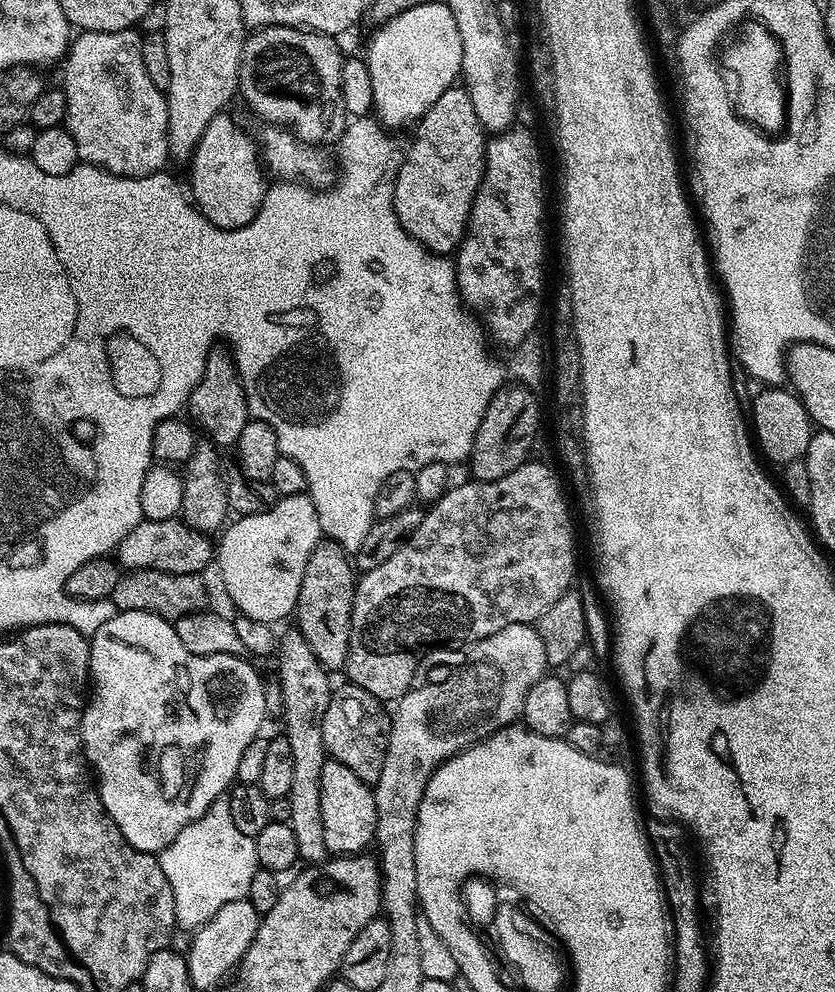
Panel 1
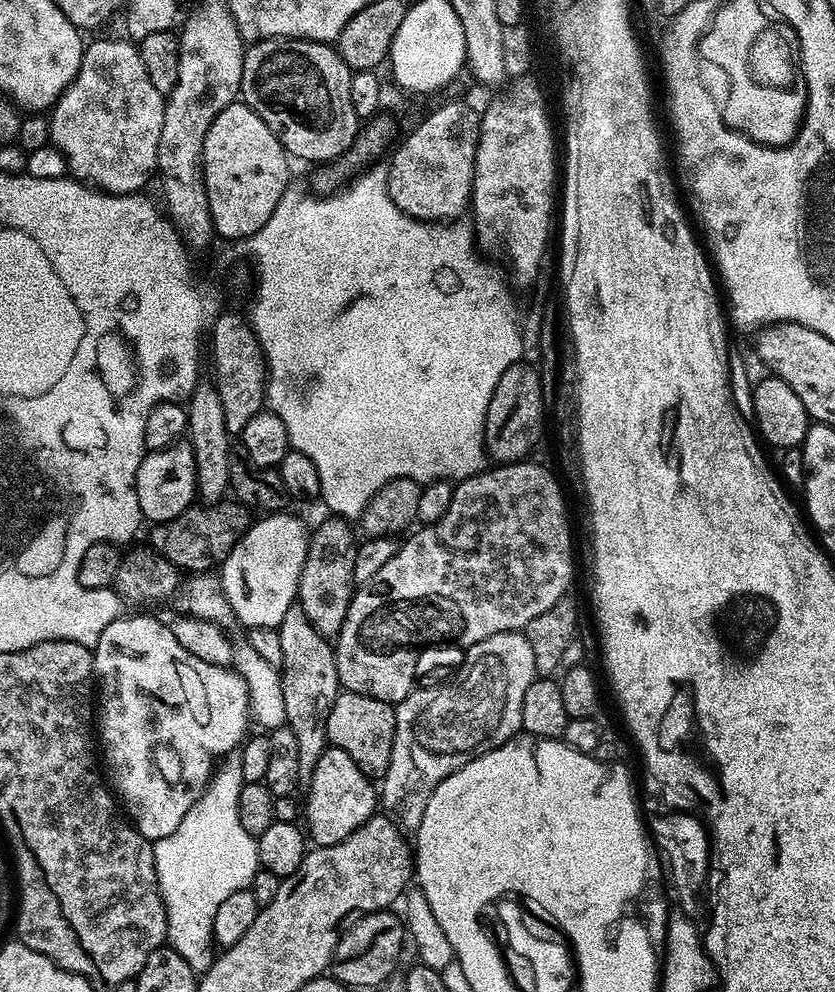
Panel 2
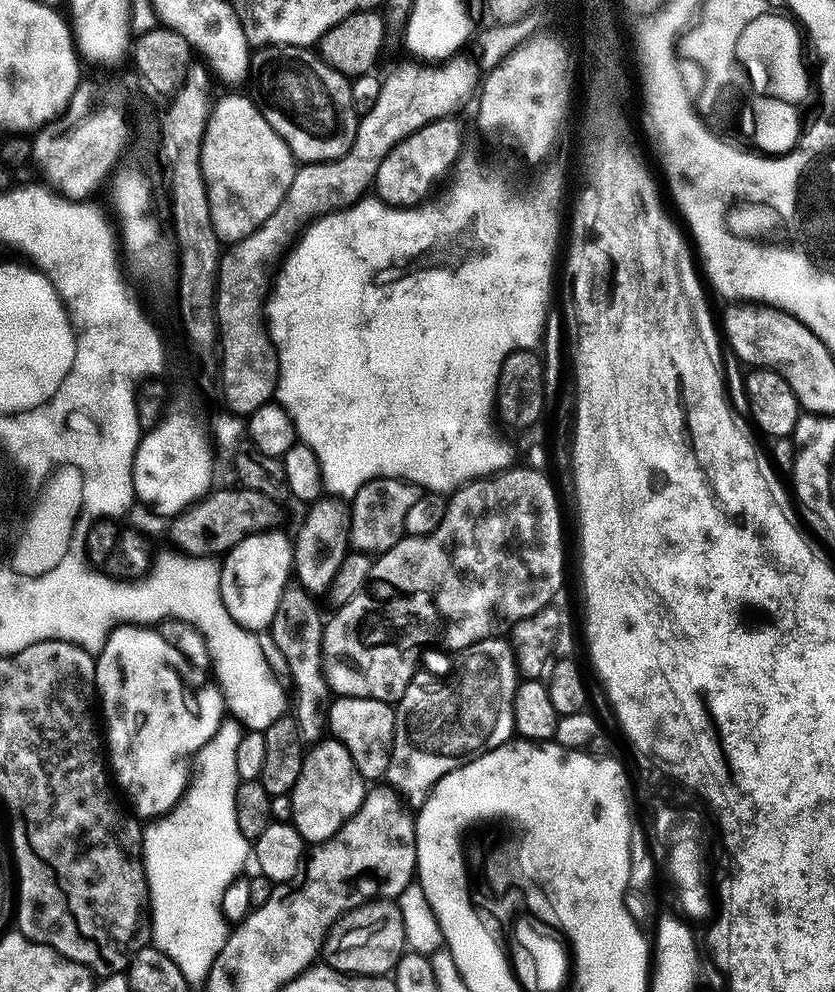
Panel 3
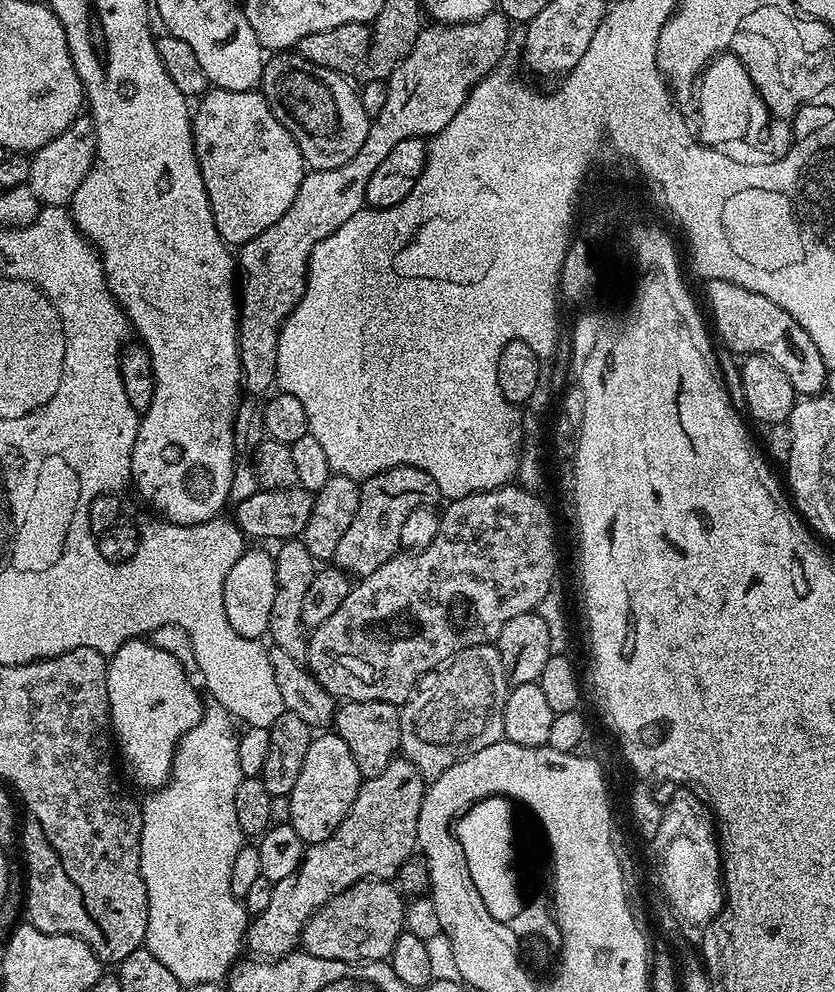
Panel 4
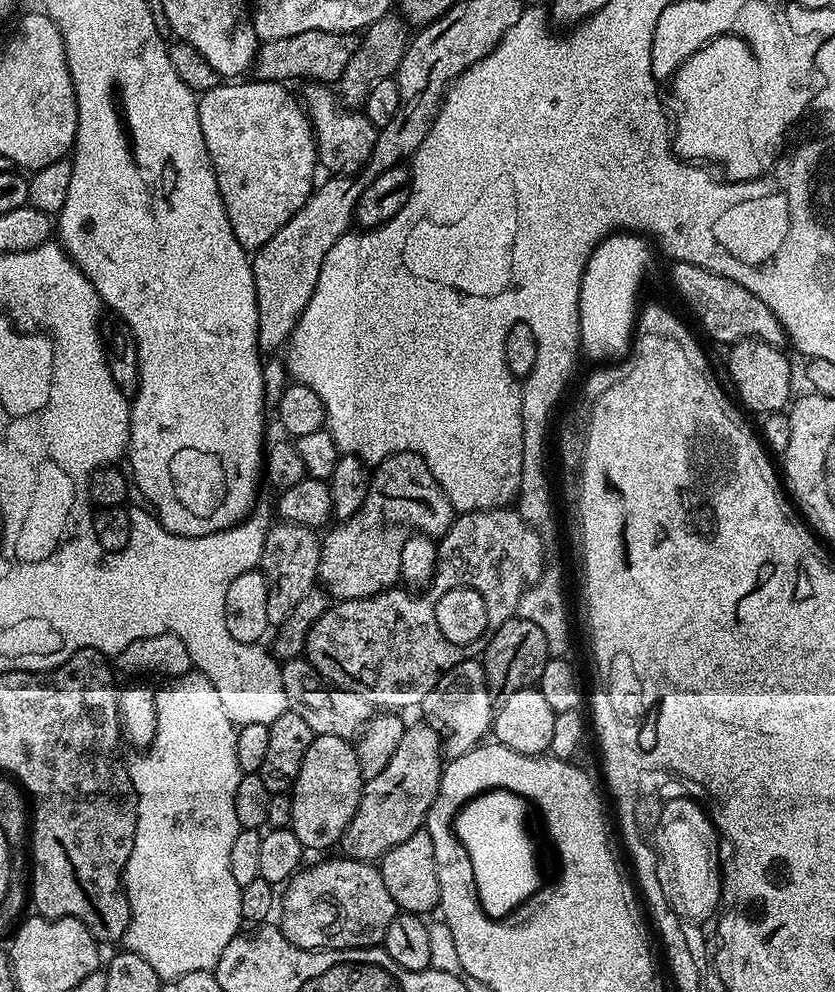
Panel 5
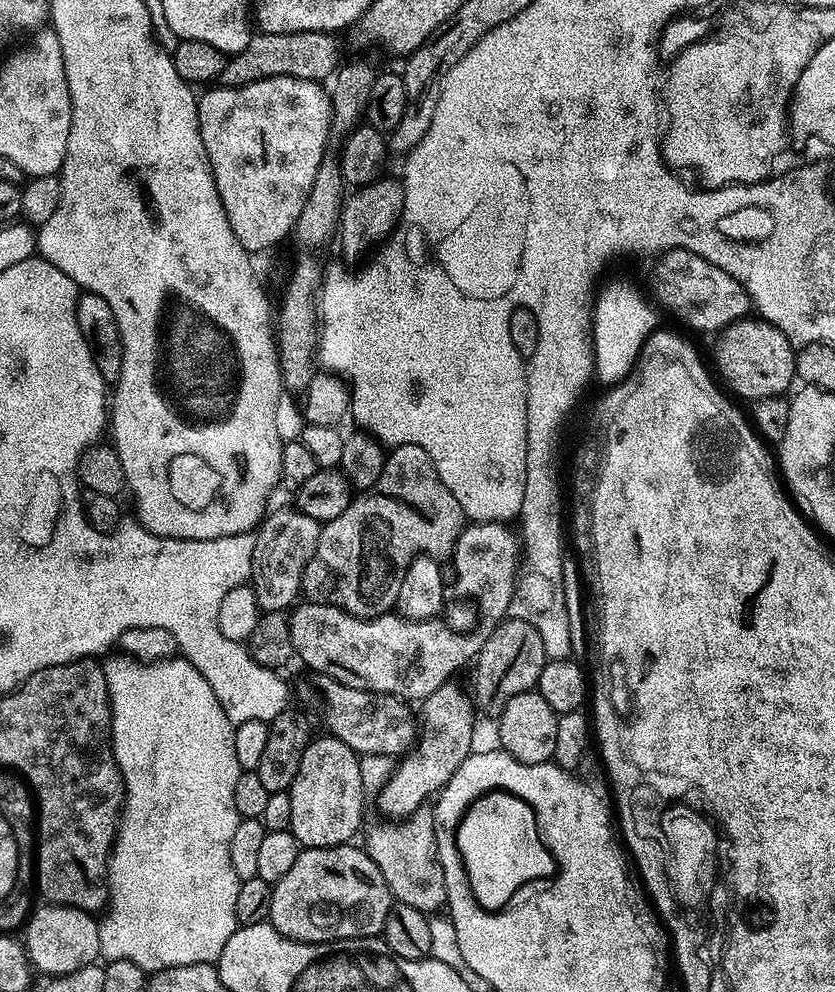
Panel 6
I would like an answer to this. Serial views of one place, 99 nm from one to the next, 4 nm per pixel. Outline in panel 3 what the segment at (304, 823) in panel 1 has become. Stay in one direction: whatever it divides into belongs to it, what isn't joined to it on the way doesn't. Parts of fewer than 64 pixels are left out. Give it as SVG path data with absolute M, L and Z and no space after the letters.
M299 582L288 583L282 590L282 598L278 598L278 610L274 610L270 629L274 643L282 650L286 662L290 665L287 675L296 686L294 715L300 733L308 742L321 739L326 728L326 709L330 703L330 689L328 679L324 677L324 659L321 650L326 620L323 615L320 617L320 612L312 600L315 600L313 593L306 591Z

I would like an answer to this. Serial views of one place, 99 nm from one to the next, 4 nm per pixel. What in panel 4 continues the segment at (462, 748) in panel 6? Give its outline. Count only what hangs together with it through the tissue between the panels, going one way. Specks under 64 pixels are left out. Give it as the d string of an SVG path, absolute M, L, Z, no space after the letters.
M397 758L382 770L382 774L367 777L361 783L358 794L354 798L351 810L346 818L334 830L330 838L317 844L307 845L302 862L294 874L275 881L272 885L274 895L271 896L266 910L258 914L251 921L246 932L246 948L249 953L260 958L279 958L289 955L300 944L300 936L308 925L308 919L330 898L342 894L347 888L352 888L360 880L386 880L391 881L399 877L400 867L407 860L413 859L417 851L418 818L422 810L424 793L426 791L426 777L409 760Z

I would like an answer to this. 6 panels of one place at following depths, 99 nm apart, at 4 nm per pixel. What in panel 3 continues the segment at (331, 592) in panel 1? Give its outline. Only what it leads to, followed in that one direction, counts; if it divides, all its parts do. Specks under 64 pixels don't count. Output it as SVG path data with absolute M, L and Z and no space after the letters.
M335 494L321 495L320 499L313 500L307 505L308 513L304 516L304 521L300 524L300 529L294 535L294 547L292 558L294 561L294 574L298 582L303 585L306 591L319 594L327 589L336 577L338 566L342 566L344 557L350 551L350 522L352 521L352 505L347 499Z

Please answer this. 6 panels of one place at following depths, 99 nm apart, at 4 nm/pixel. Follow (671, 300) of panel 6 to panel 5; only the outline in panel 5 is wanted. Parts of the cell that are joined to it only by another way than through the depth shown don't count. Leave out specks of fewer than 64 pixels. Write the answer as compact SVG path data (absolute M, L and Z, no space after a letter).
M675 261L671 265L672 284L676 292L688 303L690 311L696 315L696 320L723 346L731 346L740 340L761 340L770 346L783 349L789 343L789 338L784 333L782 322L746 286L738 286L730 278L722 274L714 274L702 266L694 266L690 262Z

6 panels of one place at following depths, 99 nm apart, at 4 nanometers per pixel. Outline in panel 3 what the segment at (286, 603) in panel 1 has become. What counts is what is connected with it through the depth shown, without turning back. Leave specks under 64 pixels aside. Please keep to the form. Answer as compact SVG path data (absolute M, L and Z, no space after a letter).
M283 531L254 532L228 549L220 565L220 593L230 618L247 628L249 632L271 629L274 610L278 610L278 598L290 583L294 572L292 558L293 541L283 536Z

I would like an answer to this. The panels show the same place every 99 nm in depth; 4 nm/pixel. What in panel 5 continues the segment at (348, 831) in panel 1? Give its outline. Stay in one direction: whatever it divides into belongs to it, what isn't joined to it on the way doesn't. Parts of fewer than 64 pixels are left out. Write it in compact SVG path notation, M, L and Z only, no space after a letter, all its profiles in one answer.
M316 736L310 742L310 750L306 750L306 758L302 758L302 770L298 770L298 778L291 790L292 798L292 833L305 850L312 848L328 848L339 845L342 834L350 826L354 814L360 805L360 793L364 791L364 775L360 772L356 749L351 743L337 736Z

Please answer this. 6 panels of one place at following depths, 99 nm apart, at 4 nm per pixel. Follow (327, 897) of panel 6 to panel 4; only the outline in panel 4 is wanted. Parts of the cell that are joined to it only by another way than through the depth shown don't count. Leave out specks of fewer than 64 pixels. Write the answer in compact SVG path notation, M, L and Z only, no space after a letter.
M360 880L352 888L330 898L308 919L300 944L303 951L314 958L384 962L391 957L394 942L398 942L401 932L405 931L405 911L405 897L389 881Z

